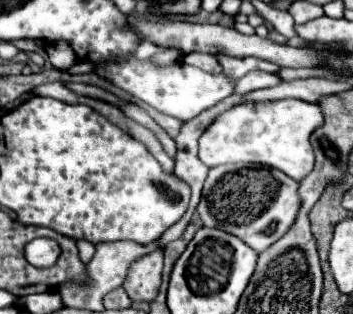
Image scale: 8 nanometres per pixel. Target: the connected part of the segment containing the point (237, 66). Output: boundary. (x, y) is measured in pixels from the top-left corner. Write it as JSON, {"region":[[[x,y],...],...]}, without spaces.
{"region":[[[217,53],[215,55],[217,61],[221,61],[221,67],[223,67],[223,73],[229,75],[229,79],[237,81],[241,79],[243,75],[247,75],[249,71],[253,69],[261,69],[261,71],[277,71],[277,65],[275,63],[269,63],[269,61],[261,61],[257,57],[229,57],[229,55],[223,55],[223,53]]]}

